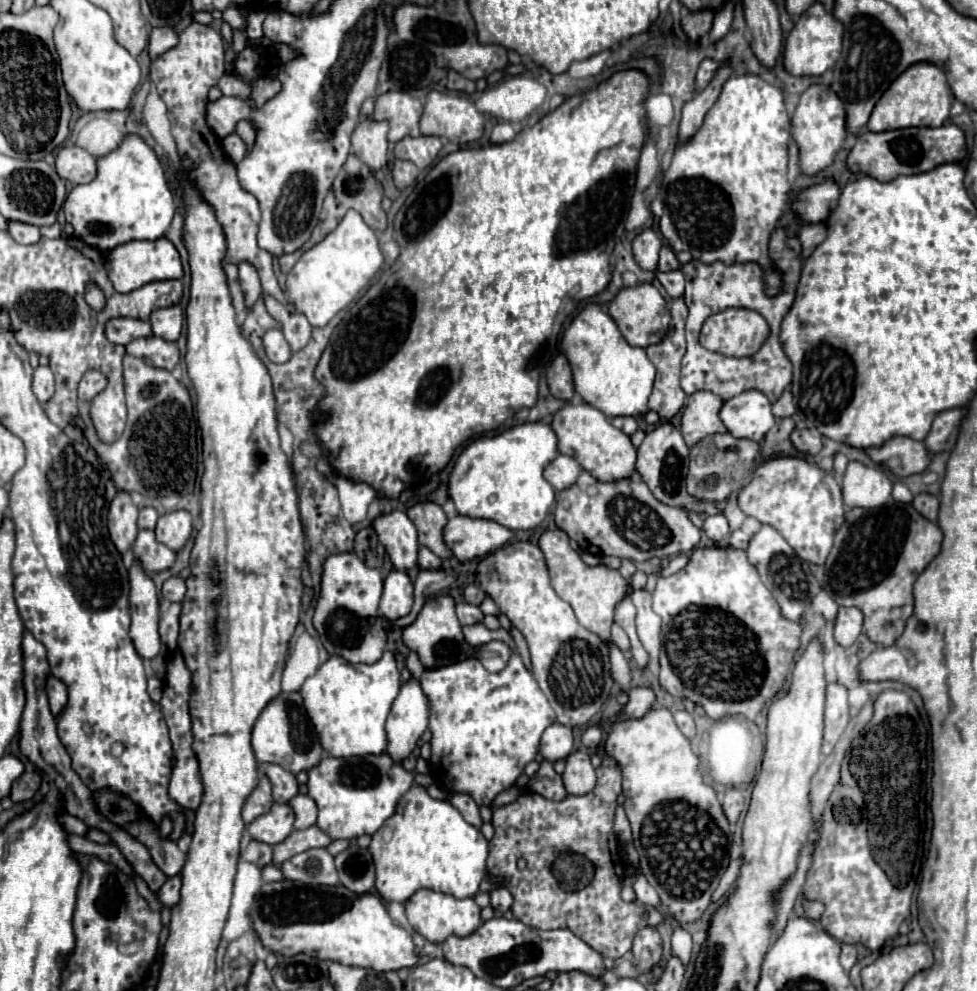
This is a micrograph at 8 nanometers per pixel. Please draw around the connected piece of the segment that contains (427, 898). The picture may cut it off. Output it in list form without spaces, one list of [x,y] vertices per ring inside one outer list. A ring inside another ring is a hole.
[[[419,890],[405,902],[405,912],[407,912],[409,924],[413,926],[415,932],[425,936],[429,942],[443,942],[445,938],[449,938],[453,934],[467,936],[467,934],[475,932],[477,926],[481,924],[479,910],[481,908],[475,904],[473,898],[459,900],[455,896],[433,892],[433,890]]]

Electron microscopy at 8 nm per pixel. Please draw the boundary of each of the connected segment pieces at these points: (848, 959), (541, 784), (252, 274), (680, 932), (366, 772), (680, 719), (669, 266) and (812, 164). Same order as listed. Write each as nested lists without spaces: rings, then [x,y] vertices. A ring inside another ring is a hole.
[[[843,944],[841,946],[841,966],[845,972],[849,972],[857,962],[857,950],[851,944]]]
[[[543,760],[537,774],[533,778],[529,778],[529,790],[537,792],[549,800],[563,800],[567,796],[561,776],[553,770],[553,764],[547,760]]]
[[[249,262],[239,264],[239,282],[245,292],[245,304],[249,308],[261,296],[261,282],[259,282],[259,276],[257,276],[257,270],[253,268],[253,264],[249,264]]]
[[[677,928],[673,934],[673,952],[677,954],[677,958],[683,962],[683,966],[689,966],[691,960],[691,936],[687,930]]]
[[[377,754],[377,756],[353,756],[353,758],[333,758],[333,756],[325,756],[317,766],[313,766],[309,770],[309,796],[315,800],[317,808],[319,808],[319,818],[317,818],[317,826],[329,834],[331,838],[359,838],[363,834],[375,834],[383,822],[393,814],[397,800],[413,786],[415,774],[405,770],[403,766],[395,764],[389,754]]]
[[[687,710],[675,712],[675,722],[677,722],[679,730],[681,730],[687,738],[693,738],[693,736],[695,736],[695,722],[693,722],[693,716],[691,716]]]
[[[663,246],[661,254],[659,254],[659,266],[657,266],[657,270],[669,272],[669,270],[679,270],[679,268],[681,268],[681,264],[679,264],[675,252],[669,246]]]
[[[815,84],[801,94],[801,100],[791,118],[791,136],[793,136],[793,144],[799,152],[797,166],[803,174],[813,176],[819,170],[825,170],[833,164],[835,152],[843,146],[843,142],[847,138],[847,130],[845,130],[843,102],[837,98],[837,94],[829,86]]]

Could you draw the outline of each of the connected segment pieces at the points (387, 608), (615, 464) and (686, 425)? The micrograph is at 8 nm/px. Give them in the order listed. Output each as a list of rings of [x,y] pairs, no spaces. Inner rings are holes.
[[[393,570],[383,584],[383,596],[379,602],[381,616],[387,622],[407,616],[413,608],[413,582],[405,572]]]
[[[565,404],[561,410],[553,414],[551,420],[553,432],[557,432],[557,448],[561,454],[571,456],[577,460],[577,464],[593,474],[601,482],[621,480],[631,476],[635,470],[635,458],[637,448],[631,444],[629,436],[625,436],[621,430],[613,428],[609,418],[599,412],[597,408],[589,404]]]
[[[695,392],[687,398],[681,432],[687,442],[687,446],[693,446],[707,434],[715,432],[727,432],[723,422],[719,420],[719,410],[723,406],[723,400],[713,392]]]

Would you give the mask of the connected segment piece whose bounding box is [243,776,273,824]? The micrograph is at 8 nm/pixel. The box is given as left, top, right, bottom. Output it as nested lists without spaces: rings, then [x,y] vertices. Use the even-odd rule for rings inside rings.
[[[261,776],[257,788],[249,794],[245,806],[243,806],[243,820],[245,824],[251,824],[255,818],[263,816],[265,812],[269,812],[273,806],[273,800],[271,800],[271,784],[265,776]]]

